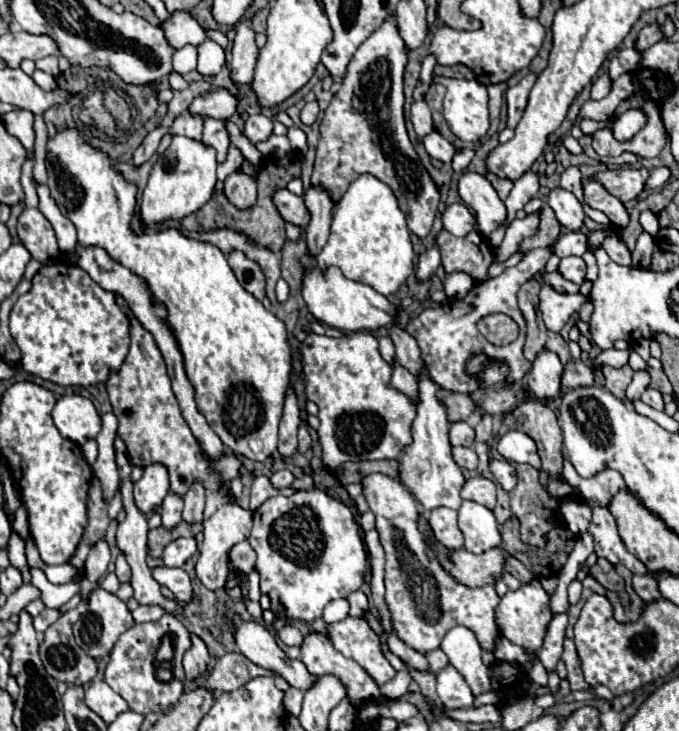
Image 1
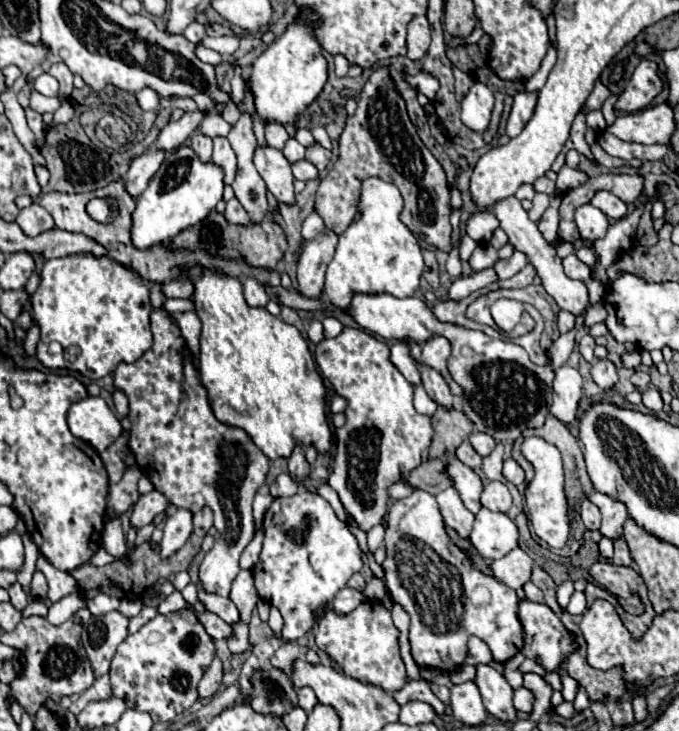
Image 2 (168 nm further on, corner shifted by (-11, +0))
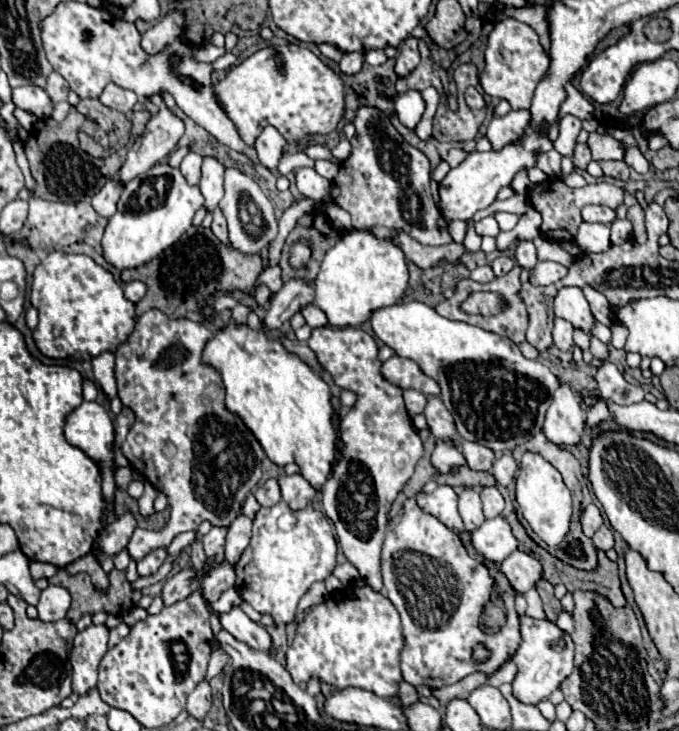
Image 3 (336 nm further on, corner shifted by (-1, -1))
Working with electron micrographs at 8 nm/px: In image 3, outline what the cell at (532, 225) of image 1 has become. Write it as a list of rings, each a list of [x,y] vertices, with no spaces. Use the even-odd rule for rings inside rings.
[[[484,264],[484,266],[478,266],[478,268],[472,272],[472,276],[470,276],[470,278],[472,278],[472,280],[476,280],[476,282],[486,284],[486,282],[494,280],[494,272],[492,272],[492,268],[490,268],[488,264]]]

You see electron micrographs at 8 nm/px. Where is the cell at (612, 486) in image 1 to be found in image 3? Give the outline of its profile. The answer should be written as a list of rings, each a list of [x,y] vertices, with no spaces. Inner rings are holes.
[[[602,526],[596,534],[594,534],[594,544],[596,544],[596,548],[598,550],[610,550],[610,548],[614,548],[614,536],[612,536],[612,532],[610,532],[610,528],[608,526]]]

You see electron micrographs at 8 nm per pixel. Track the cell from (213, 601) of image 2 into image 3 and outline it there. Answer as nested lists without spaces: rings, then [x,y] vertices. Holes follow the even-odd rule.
[[[238,606],[226,614],[220,614],[222,628],[228,630],[236,640],[242,640],[248,648],[258,652],[272,652],[272,638],[262,624],[252,622]]]

